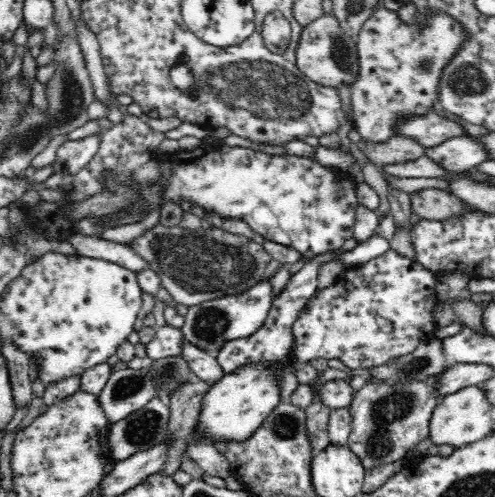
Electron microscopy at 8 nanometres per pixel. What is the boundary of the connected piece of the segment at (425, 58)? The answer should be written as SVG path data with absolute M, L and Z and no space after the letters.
M383 6L374 10L362 26L357 39L359 69L351 82L351 108L354 128L360 133L364 143L378 145L386 143L394 136L394 126L404 116L422 116L432 112L434 94L437 97L438 81L442 67L453 57L454 51L463 41L461 26L450 16L436 14L430 18L428 26L414 24L406 27L398 19L395 11Z

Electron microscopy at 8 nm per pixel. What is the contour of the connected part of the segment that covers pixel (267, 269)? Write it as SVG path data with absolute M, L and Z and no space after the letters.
M158 223L145 235L132 241L134 252L144 258L160 277L162 286L176 302L188 307L248 292L260 282L269 282L283 265L256 242L232 235L224 229L203 227L182 230Z

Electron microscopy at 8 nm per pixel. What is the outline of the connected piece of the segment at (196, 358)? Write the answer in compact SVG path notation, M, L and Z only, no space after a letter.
M187 341L184 342L181 353L184 355L184 359L188 359L198 380L205 382L208 386L214 387L224 378L224 369L218 363L216 355L208 354Z

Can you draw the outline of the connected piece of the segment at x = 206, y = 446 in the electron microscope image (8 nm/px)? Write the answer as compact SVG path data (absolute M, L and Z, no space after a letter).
M194 442L186 448L184 454L193 458L210 476L225 479L233 473L230 461L214 447L214 444Z

